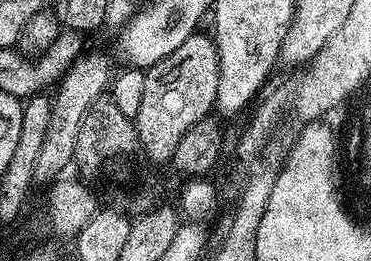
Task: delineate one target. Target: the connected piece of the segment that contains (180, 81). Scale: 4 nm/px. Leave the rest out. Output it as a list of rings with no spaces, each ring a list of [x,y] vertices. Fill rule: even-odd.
[[[202,33],[188,36],[176,52],[168,52],[164,60],[146,70],[144,97],[140,112],[133,120],[138,141],[151,163],[169,163],[184,132],[188,132],[192,124],[211,117],[215,109],[220,84],[220,56],[214,38],[209,33]]]

